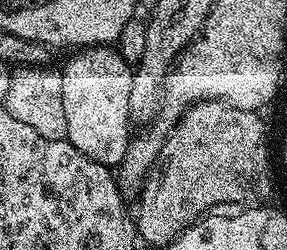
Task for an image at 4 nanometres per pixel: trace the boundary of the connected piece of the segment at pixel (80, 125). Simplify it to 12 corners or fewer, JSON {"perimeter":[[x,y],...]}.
{"perimeter":[[108,44],[62,66],[67,141],[119,167],[133,67]]}

